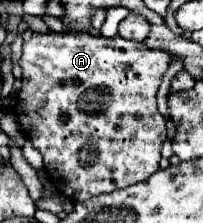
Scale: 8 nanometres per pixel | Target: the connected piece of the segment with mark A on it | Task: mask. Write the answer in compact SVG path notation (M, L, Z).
M68 31L68 33L34 33L30 41L24 43L24 53L20 59L20 67L24 71L22 75L22 89L18 91L16 97L16 115L18 115L18 123L24 131L26 137L30 137L32 145L42 153L44 157L44 169L50 175L50 179L54 181L56 189L68 197L70 201L86 201L94 195L100 193L108 193L108 191L116 191L116 189L124 189L130 187L134 183L140 183L144 179L148 179L154 171L158 171L158 163L160 163L160 147L166 139L166 123L164 117L160 115L158 107L156 107L156 93L160 87L160 81L164 77L164 73L168 71L170 65L170 57L166 55L166 51L160 49L150 49L144 43L138 41L128 41L120 35L106 39L102 35L94 35L90 31Z

